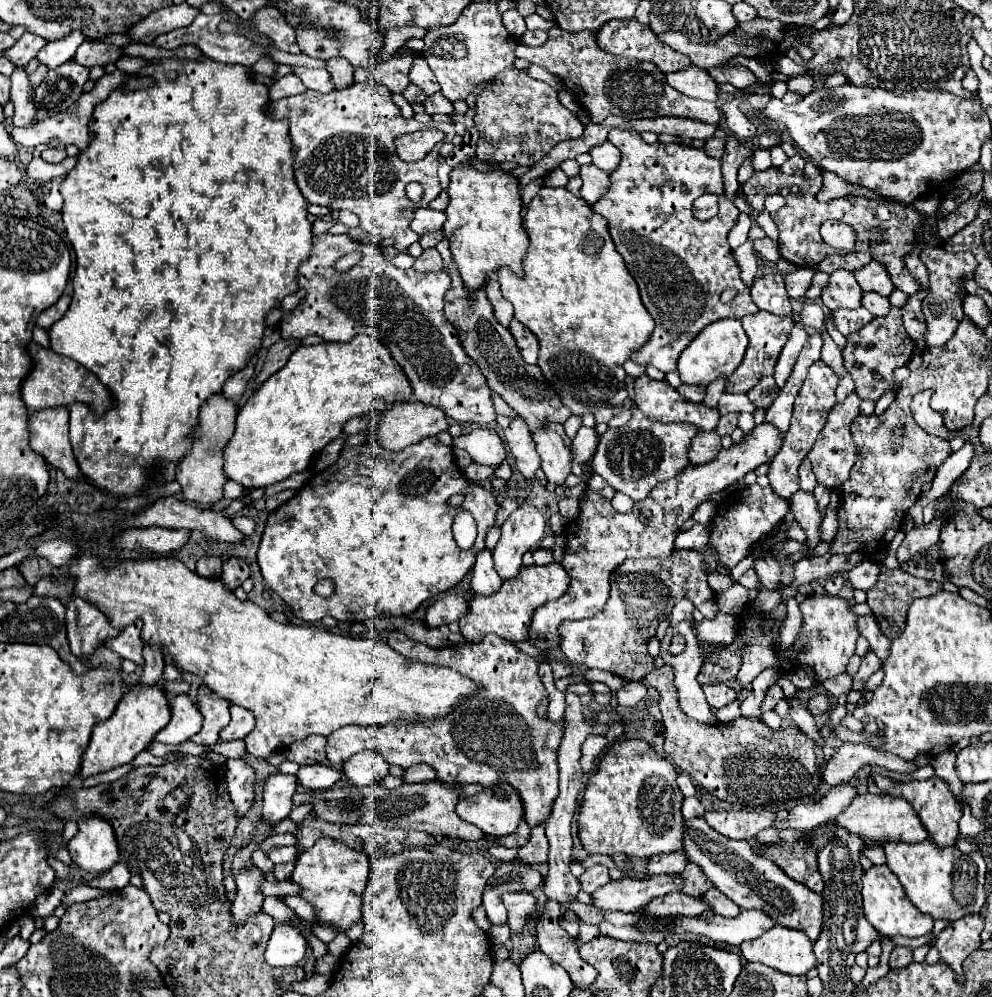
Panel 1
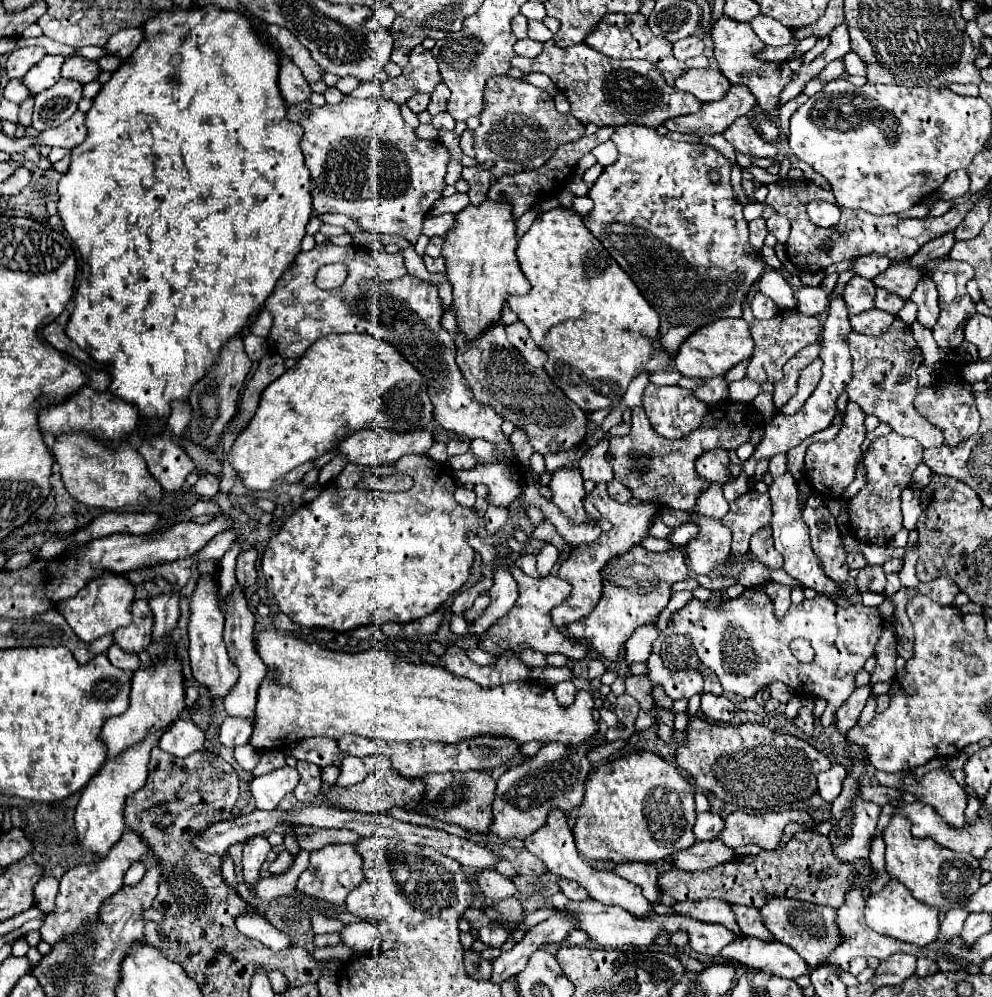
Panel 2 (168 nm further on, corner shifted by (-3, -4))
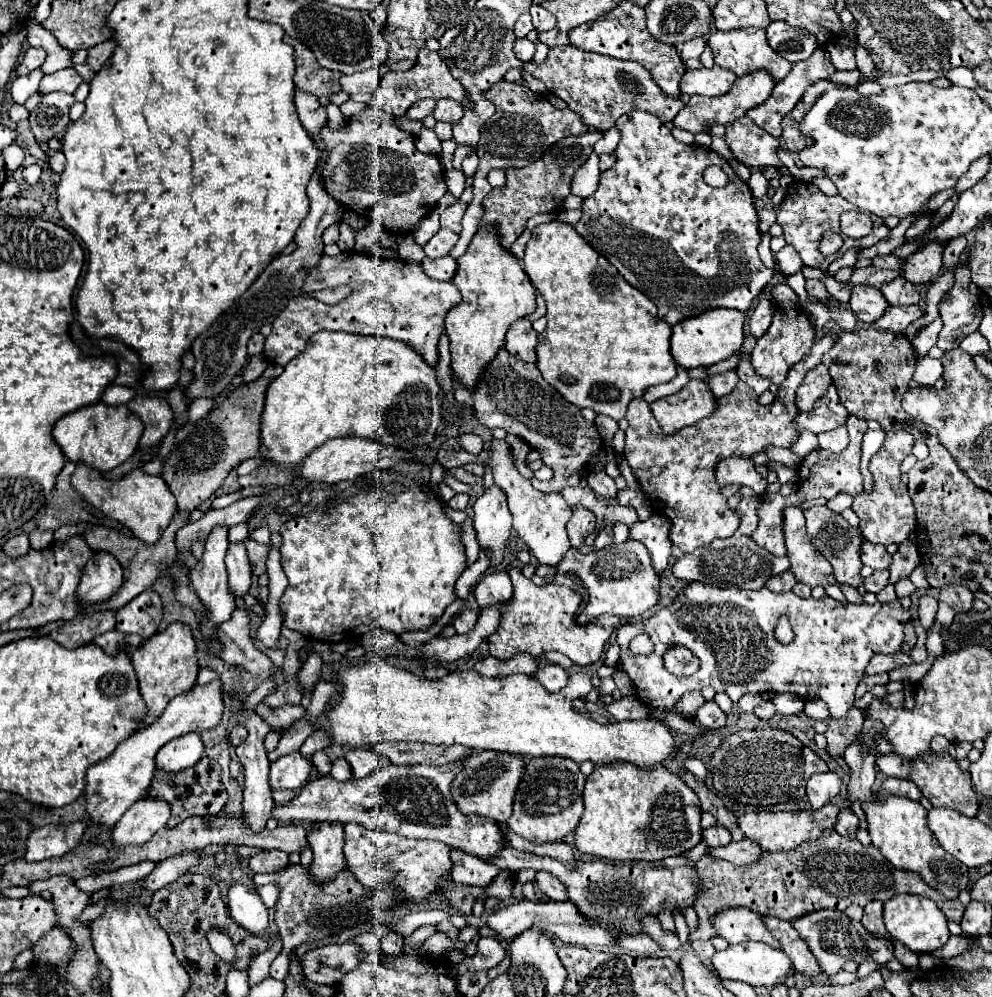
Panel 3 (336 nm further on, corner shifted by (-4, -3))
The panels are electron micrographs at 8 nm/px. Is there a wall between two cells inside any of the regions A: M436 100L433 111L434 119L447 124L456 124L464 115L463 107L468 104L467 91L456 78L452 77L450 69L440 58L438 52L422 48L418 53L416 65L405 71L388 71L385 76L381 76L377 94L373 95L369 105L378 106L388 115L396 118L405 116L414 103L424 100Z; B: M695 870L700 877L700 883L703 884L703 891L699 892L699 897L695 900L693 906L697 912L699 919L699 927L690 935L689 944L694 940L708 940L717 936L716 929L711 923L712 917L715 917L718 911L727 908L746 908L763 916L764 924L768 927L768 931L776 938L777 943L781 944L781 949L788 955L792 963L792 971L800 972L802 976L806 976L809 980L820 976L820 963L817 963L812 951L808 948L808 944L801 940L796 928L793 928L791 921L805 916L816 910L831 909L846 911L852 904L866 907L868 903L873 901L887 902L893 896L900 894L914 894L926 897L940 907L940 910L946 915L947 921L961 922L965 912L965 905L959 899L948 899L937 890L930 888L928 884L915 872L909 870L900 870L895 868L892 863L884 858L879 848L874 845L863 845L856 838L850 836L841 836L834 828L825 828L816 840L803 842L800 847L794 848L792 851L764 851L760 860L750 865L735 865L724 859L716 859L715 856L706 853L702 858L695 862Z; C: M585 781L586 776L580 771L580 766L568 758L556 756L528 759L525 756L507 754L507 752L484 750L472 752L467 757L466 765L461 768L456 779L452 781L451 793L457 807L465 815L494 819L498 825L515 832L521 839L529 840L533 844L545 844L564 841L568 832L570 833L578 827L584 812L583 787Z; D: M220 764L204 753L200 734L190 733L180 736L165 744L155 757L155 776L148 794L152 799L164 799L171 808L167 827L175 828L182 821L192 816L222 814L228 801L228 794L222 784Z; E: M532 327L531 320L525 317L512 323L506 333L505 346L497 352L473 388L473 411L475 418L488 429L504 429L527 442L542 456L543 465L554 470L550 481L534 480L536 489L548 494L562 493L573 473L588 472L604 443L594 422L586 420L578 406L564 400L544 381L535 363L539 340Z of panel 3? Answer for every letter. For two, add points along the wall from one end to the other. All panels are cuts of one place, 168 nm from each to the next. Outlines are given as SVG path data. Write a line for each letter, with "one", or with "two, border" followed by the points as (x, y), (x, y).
A: two, border (437, 101), (440, 98), (451, 98), (463, 106)
B: two, border (763, 916), (770, 915), (790, 921)
C: two, border (528, 759), (523, 776), (516, 788), (511, 815), (505, 827)
D: two, border (204, 756), (182, 771), (155, 771)
E: two, border (503, 348), (515, 357), (534, 363)

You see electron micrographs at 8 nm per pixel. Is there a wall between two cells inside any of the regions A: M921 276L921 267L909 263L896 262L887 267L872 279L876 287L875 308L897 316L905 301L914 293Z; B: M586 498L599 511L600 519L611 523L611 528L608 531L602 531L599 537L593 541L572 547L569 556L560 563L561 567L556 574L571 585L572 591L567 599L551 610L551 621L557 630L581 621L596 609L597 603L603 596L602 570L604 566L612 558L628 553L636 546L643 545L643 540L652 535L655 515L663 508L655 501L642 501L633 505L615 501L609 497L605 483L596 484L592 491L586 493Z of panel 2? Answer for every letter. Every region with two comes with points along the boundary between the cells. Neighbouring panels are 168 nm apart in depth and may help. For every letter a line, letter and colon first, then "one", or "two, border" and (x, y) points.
A: two, border (876, 288), (885, 288), (889, 292), (906, 299)
B: one

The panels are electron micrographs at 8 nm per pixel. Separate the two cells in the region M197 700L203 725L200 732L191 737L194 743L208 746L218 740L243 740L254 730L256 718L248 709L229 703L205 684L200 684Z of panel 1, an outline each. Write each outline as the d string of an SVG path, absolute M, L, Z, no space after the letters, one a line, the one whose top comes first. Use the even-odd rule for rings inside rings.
M205 684L198 689L197 707L203 718L200 732L191 741L202 746L214 745L219 740L220 731L230 722L230 704Z
M230 704L230 722L220 731L219 740L231 742L243 740L255 728L256 718L240 705Z

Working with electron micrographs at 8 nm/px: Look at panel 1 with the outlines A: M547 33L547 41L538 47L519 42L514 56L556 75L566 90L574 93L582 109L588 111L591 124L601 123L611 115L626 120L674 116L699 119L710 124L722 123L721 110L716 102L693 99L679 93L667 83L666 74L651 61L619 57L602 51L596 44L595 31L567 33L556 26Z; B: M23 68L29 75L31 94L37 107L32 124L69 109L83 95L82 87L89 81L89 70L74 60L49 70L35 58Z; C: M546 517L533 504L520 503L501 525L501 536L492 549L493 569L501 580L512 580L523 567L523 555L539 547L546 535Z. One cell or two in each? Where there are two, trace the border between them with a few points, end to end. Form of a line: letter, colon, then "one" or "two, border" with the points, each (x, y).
A: one
B: two, border (48, 69), (44, 78), (34, 90), (33, 95)
C: one

